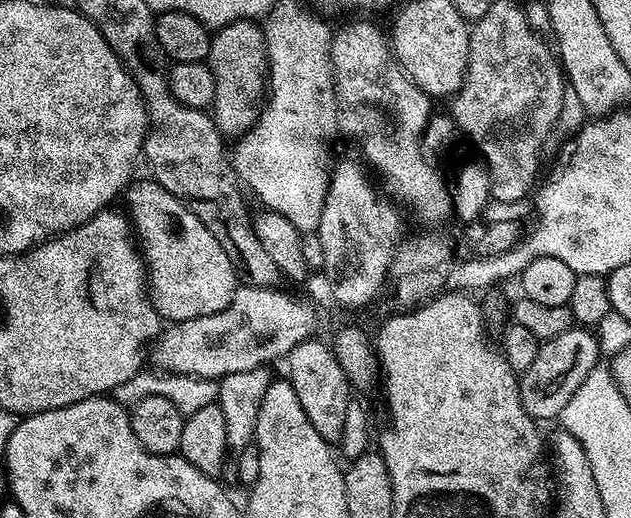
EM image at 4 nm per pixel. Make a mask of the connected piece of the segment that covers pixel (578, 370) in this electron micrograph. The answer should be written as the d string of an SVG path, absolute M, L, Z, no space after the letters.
M572 329L552 339L542 340L533 365L529 365L529 369L525 369L518 376L521 405L532 419L558 420L563 414L565 405L569 405L569 397L577 393L581 381L585 381L587 374L600 362L598 338L587 331L590 330Z

